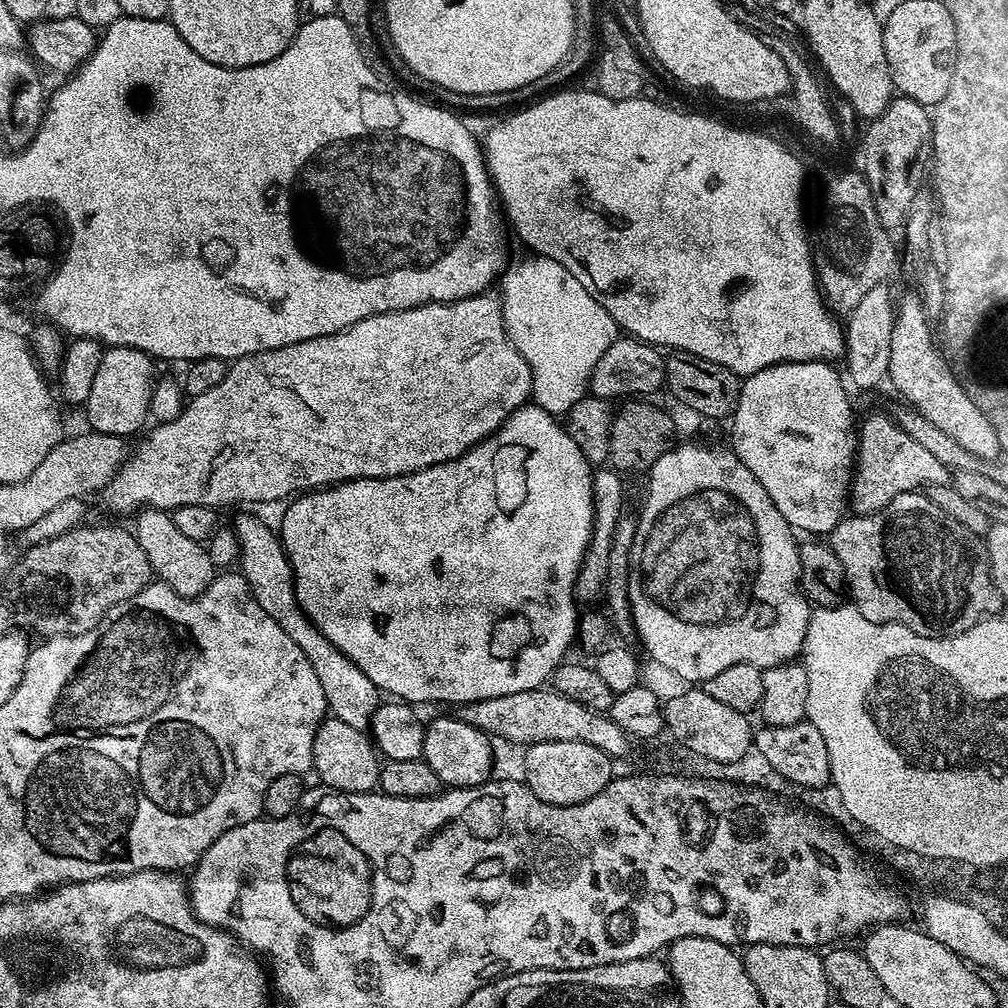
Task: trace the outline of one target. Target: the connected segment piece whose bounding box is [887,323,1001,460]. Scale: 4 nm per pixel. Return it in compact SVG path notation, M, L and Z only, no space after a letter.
M894 324L890 341L890 362L887 379L909 400L911 407L924 415L934 428L950 434L970 454L987 460L1001 455L998 434L986 414L968 396L947 359L940 357L936 340L932 337L933 325Z

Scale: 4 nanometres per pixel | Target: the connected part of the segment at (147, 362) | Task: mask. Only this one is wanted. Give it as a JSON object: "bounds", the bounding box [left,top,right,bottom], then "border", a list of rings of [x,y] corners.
{"bounds":[86,347,154,438],"border":[[[109,347],[104,353],[102,362],[98,365],[98,374],[94,374],[94,386],[90,386],[90,398],[86,405],[88,411],[87,427],[93,432],[101,432],[107,436],[122,436],[131,438],[144,424],[144,419],[149,419],[149,408],[154,387],[152,378],[153,357],[147,356],[137,348],[114,348]]]}

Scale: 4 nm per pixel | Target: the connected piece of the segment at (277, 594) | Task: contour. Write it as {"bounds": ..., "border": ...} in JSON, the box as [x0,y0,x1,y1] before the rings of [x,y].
{"bounds":[230,516,382,733],"border":[[[240,516],[236,521],[231,521],[230,527],[236,532],[236,537],[240,543],[240,563],[238,571],[246,578],[246,582],[252,591],[252,597],[294,638],[294,646],[310,658],[310,666],[314,666],[314,674],[318,674],[318,683],[322,686],[322,694],[326,694],[329,713],[335,719],[347,722],[354,726],[354,730],[362,733],[369,731],[374,714],[380,709],[382,703],[382,693],[380,689],[338,650],[312,624],[312,620],[300,608],[300,603],[296,597],[296,581],[292,578],[292,567],[288,561],[288,553],[285,552],[280,537],[264,520],[259,520],[256,516]]]}

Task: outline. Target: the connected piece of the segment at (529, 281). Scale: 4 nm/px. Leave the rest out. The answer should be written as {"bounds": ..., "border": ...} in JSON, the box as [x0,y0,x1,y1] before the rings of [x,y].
{"bounds":[498,255,618,414],"border":[[[533,255],[532,260],[516,260],[505,267],[502,277],[499,279],[498,288],[502,293],[504,305],[504,329],[508,340],[526,358],[526,362],[532,371],[532,400],[542,410],[553,414],[567,414],[579,400],[585,399],[588,392],[588,380],[592,377],[592,371],[598,366],[598,360],[602,354],[618,338],[618,329],[614,318],[566,270],[566,266],[558,266],[548,256]]]}

